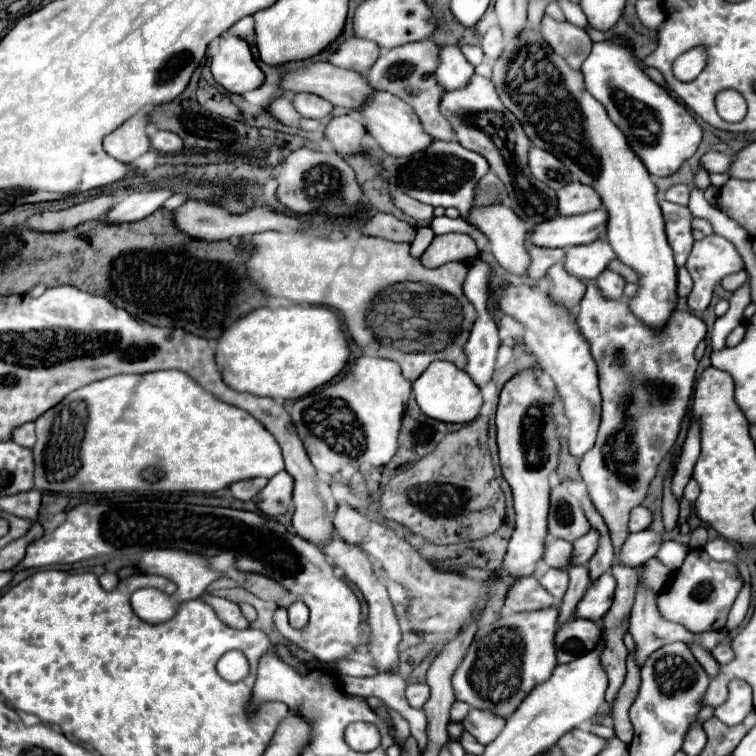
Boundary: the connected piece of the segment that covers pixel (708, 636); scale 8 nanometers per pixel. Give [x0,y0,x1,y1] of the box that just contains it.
[628,582,726,664]

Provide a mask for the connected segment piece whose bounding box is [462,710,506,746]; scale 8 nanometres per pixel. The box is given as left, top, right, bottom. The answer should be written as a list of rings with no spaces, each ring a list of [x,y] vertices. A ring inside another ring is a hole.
[[[470,710],[470,722],[468,720],[462,721],[464,730],[470,732],[484,746],[490,744],[500,734],[506,722],[506,720],[498,720],[498,716],[490,716],[488,712],[478,712],[478,710]]]

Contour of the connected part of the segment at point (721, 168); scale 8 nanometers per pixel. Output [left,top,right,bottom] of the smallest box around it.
[700,152,730,174]

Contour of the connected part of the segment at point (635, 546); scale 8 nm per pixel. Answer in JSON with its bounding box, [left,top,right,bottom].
[618,530,662,568]

